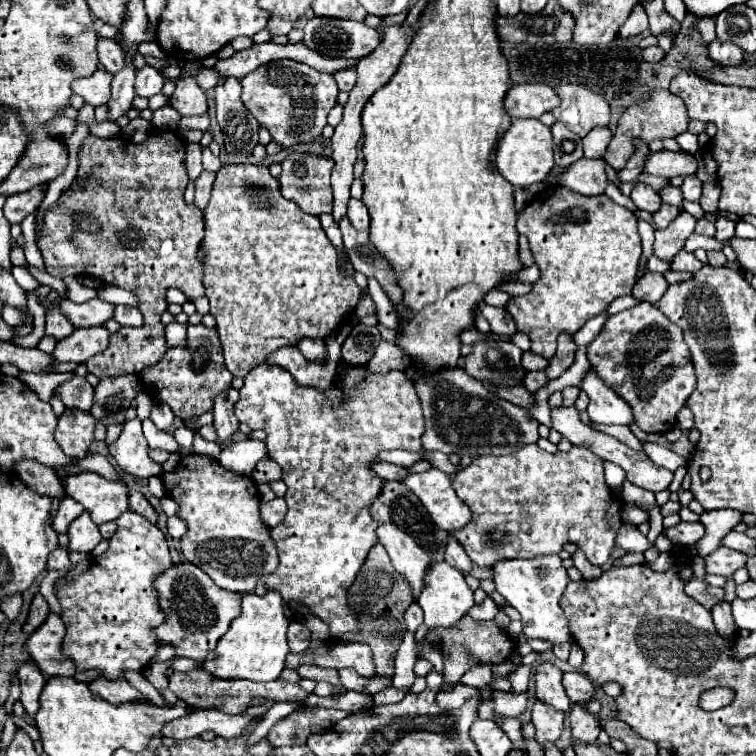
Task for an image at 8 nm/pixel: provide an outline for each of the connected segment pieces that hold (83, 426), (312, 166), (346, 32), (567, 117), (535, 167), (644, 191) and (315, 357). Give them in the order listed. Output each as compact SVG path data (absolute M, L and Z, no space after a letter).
M64 410L56 426L56 442L68 456L82 458L94 440L96 420L84 410Z
M290 152L282 162L280 174L280 192L284 198L298 204L306 214L320 216L324 212L332 212L332 190L330 190L330 172L332 172L332 158L314 156L306 152Z
M314 16L304 26L302 44L326 58L364 58L378 48L380 36L364 22Z
M560 84L556 88L560 106L552 110L556 120L564 122L568 130L586 136L594 126L608 126L610 106L602 94L596 94L580 84Z
M512 120L510 128L504 132L498 144L496 168L514 188L526 188L534 182L544 182L548 172L554 168L550 128L544 126L540 120Z
M642 182L636 184L636 188L632 190L630 198L632 198L632 202L636 204L636 208L646 210L646 212L656 212L656 210L660 208L660 204L662 204L658 192L656 192L652 186L642 184Z
M306 338L304 342L298 344L298 350L308 362L324 362L326 360L326 344L322 340L310 340Z

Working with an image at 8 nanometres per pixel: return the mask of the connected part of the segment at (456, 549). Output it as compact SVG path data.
M452 534L448 536L448 542L446 542L444 560L446 560L450 566L454 566L456 570L460 570L462 574L470 574L470 568L472 568L470 564L472 564L472 562L470 562L464 546L460 546L460 542L456 542Z

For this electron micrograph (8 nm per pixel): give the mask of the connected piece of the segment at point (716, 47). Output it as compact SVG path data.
M718 38L710 42L710 58L722 66L738 66L744 60L742 50L732 42L720 42Z

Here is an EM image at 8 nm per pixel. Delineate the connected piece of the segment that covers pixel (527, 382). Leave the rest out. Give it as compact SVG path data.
M532 370L524 376L524 382L520 382L528 392L536 392L538 388L546 386L548 384L548 378L544 374L544 370Z

